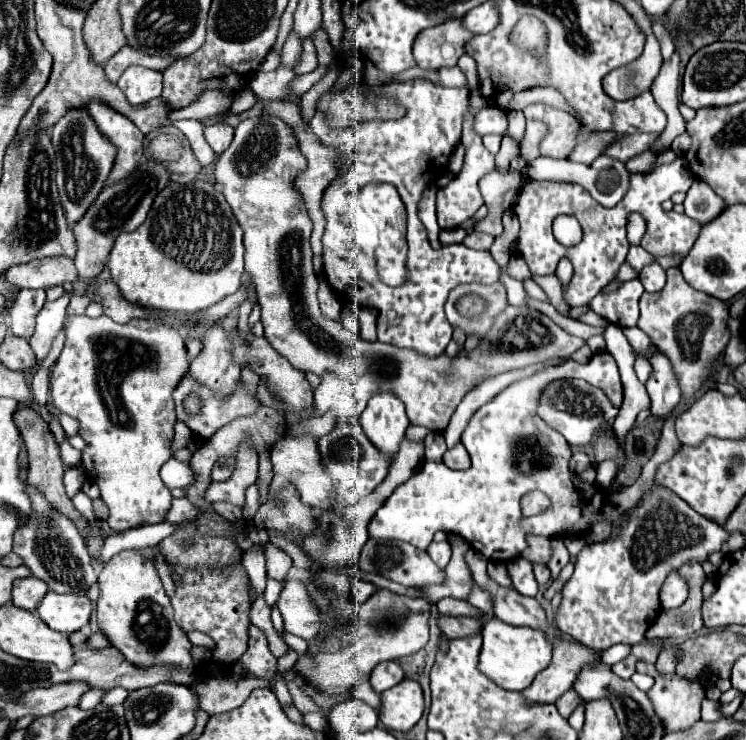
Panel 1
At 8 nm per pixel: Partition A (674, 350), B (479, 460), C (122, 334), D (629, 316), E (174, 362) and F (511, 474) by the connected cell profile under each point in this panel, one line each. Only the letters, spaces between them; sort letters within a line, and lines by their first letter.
A
B F
C E
D

